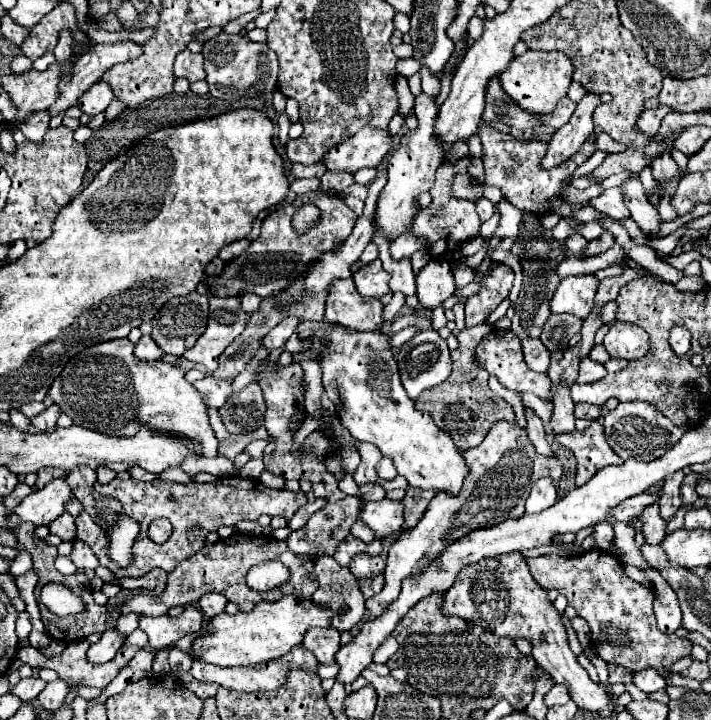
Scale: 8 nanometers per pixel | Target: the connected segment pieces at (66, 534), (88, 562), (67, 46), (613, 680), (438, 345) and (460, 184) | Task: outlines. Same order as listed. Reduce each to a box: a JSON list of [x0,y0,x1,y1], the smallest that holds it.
[[49,512,77,540],[71,540,99,570],[53,32,73,62],[609,664,633,684],[397,330,451,400],[453,174,483,202]]

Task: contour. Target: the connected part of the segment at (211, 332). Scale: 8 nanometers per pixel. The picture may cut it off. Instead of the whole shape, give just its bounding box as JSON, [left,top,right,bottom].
[183,296,247,372]

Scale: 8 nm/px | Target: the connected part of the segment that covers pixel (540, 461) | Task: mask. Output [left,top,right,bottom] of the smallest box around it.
[365,422,563,620]

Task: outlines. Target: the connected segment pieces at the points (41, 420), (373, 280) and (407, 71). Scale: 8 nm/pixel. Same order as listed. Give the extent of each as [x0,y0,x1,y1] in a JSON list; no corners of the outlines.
[[31,404,61,430],[353,260,389,298],[396,57,420,78]]

